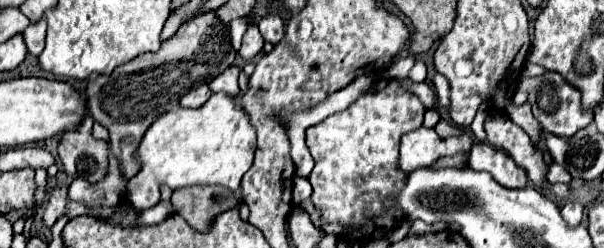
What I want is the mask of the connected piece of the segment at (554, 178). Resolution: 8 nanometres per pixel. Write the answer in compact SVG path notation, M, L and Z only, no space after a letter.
M552 164L552 166L548 168L546 178L548 178L548 182L550 182L550 184L558 184L558 182L568 184L568 182L572 180L572 176L568 174L568 170L566 170L564 166L560 166L560 164Z

